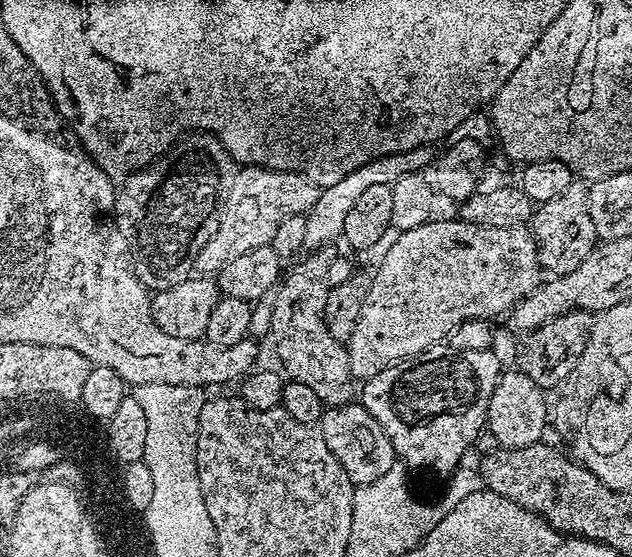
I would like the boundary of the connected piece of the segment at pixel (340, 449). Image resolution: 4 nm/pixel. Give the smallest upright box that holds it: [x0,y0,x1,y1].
[320,403,396,487]

